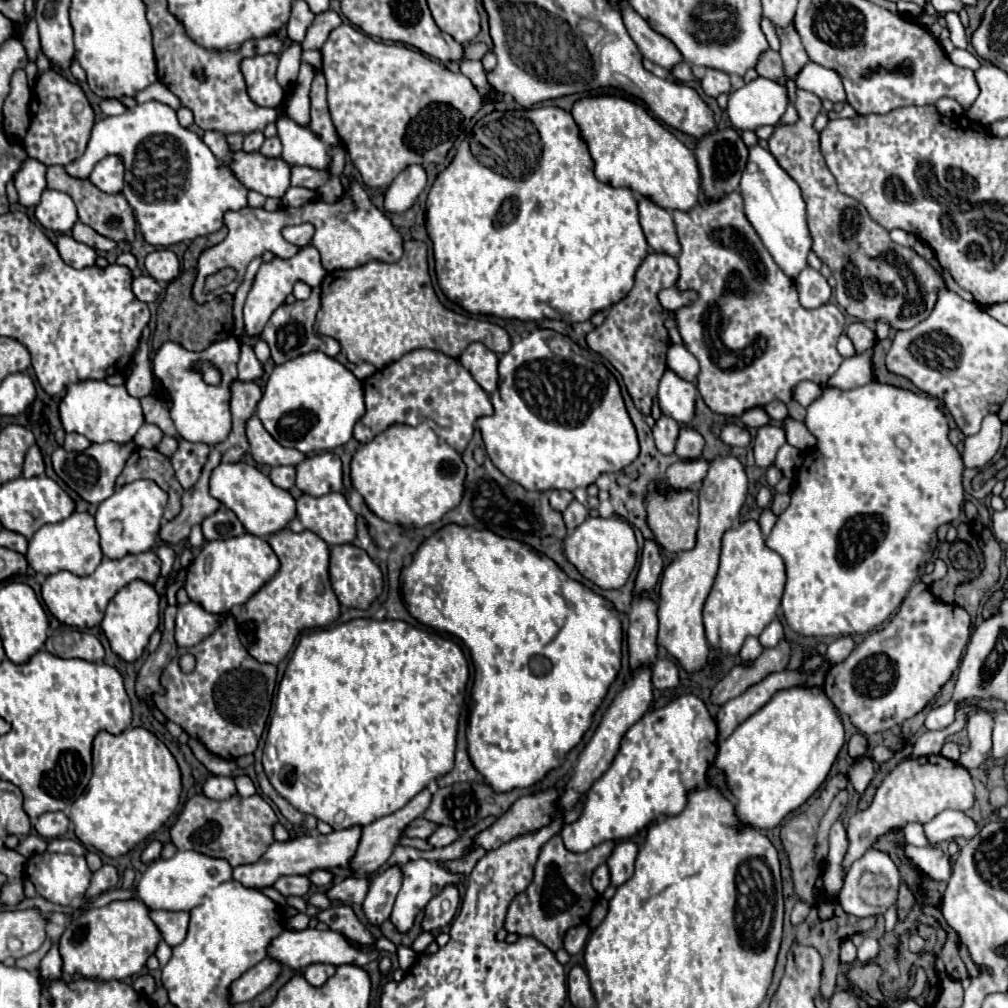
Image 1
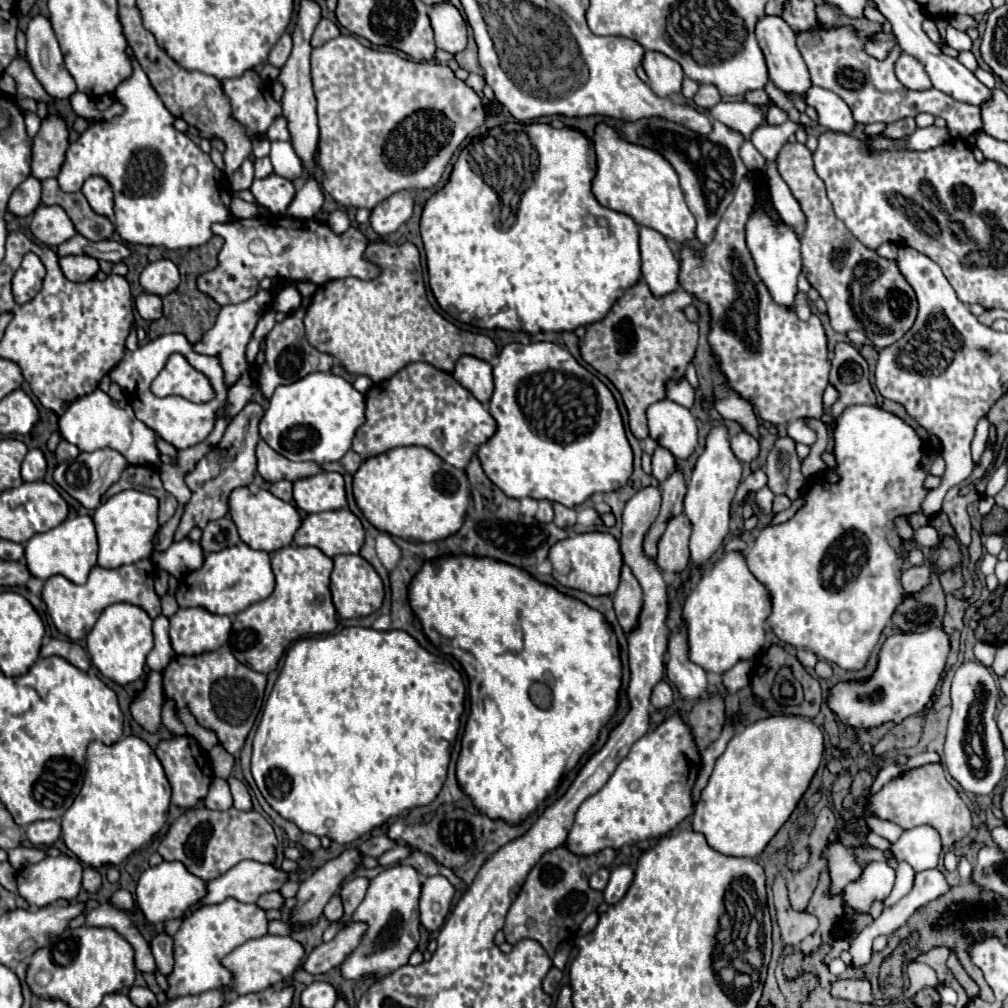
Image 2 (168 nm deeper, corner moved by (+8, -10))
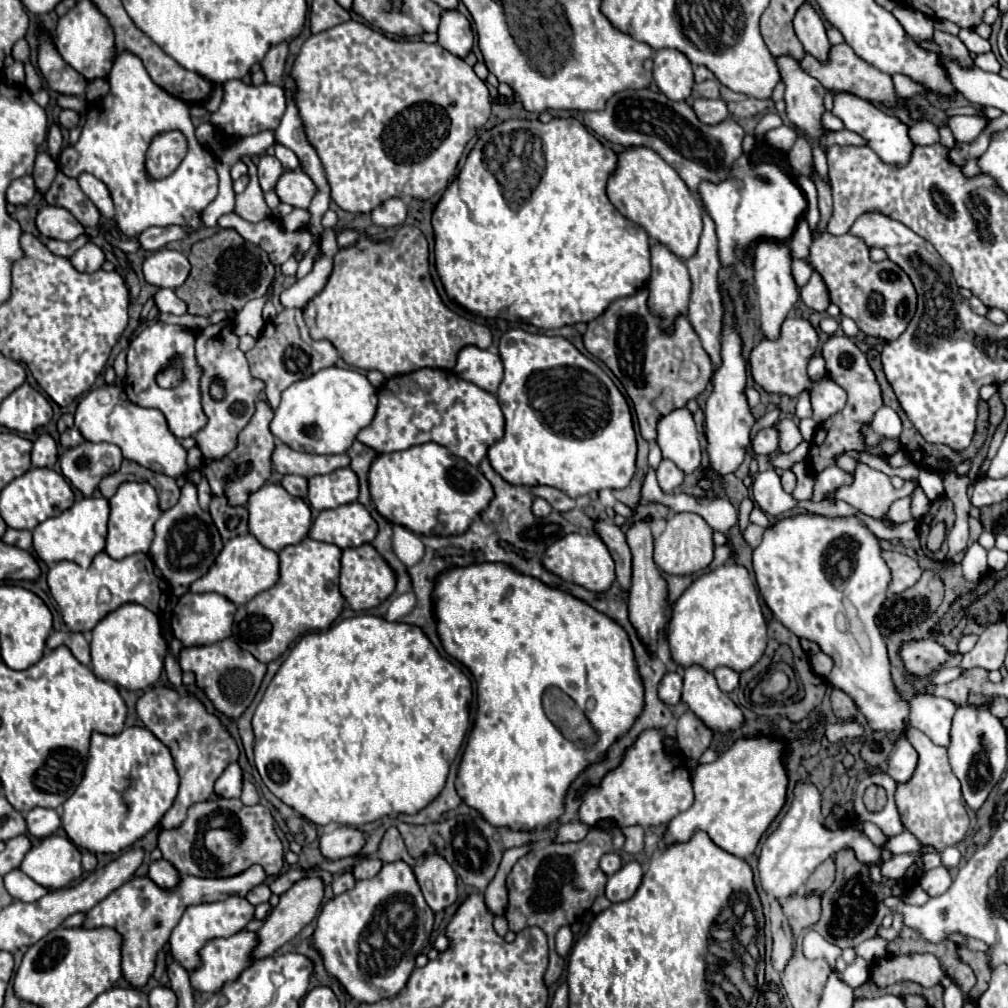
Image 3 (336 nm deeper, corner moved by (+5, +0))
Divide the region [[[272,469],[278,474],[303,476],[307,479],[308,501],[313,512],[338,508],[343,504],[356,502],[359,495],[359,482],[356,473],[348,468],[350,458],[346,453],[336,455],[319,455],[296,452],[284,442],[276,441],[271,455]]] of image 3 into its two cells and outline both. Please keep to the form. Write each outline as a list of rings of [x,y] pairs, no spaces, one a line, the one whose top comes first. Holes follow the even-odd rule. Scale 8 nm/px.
[[[276,441],[271,455],[272,469],[278,474],[297,475],[309,479],[312,476],[330,474],[338,468],[348,467],[350,458],[346,453],[319,455],[296,452],[284,442]]]
[[[348,467],[338,468],[330,474],[312,476],[307,479],[306,501],[315,513],[356,502],[359,495],[357,479],[356,473]]]

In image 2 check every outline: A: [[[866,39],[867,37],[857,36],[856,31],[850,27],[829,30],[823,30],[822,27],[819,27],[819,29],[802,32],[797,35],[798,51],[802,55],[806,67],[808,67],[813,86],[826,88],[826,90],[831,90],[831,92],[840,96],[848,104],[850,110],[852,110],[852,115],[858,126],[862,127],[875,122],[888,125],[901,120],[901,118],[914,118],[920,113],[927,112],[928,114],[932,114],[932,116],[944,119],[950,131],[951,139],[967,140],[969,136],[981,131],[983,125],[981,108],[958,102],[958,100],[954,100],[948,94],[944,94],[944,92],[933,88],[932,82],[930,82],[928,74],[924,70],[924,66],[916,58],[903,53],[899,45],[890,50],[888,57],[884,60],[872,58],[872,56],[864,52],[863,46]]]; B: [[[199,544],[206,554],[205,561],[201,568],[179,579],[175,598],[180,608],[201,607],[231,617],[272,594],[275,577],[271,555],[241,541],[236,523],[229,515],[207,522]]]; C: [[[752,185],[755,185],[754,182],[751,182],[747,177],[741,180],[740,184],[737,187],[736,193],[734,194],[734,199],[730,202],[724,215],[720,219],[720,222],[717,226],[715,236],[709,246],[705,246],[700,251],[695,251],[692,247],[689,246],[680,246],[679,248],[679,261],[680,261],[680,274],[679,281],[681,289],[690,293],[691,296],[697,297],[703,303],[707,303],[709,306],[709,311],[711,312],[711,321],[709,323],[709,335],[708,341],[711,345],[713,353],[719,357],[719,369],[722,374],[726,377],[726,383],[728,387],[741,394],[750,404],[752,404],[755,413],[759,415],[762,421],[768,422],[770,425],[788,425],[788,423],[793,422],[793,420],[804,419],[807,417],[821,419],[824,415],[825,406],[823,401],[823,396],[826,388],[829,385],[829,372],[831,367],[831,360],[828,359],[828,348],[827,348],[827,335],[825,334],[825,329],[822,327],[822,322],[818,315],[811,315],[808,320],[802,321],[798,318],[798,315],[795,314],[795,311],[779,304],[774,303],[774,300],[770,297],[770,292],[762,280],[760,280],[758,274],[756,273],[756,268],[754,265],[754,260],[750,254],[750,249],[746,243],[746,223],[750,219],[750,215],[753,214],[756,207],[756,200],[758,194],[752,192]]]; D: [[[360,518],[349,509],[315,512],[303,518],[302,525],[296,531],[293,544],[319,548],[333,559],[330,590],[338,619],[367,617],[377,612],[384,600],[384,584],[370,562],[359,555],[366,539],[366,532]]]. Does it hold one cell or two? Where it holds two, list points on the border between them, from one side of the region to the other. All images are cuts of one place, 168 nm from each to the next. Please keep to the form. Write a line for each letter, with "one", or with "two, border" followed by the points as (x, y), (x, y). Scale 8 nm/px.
A: two, border (902, 52), (893, 63), (895, 77), (910, 90), (923, 90), (931, 87)
B: two, border (241, 541), (230, 547), (224, 547), (206, 554)
C: one
D: two, border (358, 555), (355, 553), (338, 554), (332, 558)

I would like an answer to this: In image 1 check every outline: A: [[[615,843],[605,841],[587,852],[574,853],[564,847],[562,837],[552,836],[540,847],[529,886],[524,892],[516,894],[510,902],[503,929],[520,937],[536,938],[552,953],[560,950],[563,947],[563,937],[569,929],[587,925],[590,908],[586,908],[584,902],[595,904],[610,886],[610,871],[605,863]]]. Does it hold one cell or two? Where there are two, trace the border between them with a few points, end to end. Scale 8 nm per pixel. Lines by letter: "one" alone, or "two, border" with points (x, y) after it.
A: two, border (604, 864), (602, 863), (590, 877), (592, 887), (600, 895)

